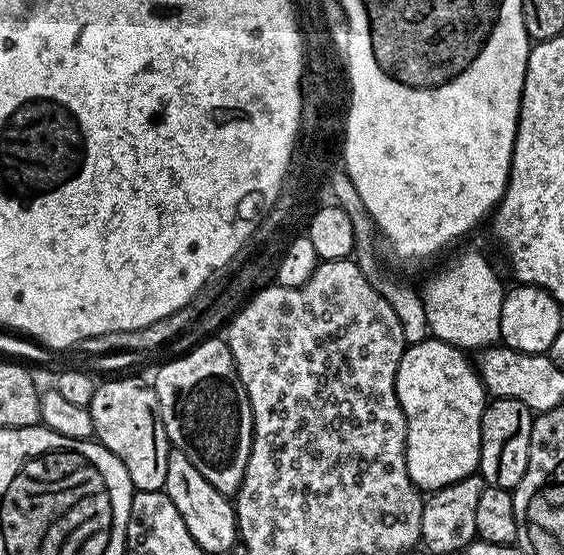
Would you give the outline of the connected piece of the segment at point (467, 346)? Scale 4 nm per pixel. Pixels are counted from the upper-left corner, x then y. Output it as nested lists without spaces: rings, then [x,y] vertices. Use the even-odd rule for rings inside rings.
[[[475,251],[461,254],[421,289],[430,336],[464,351],[484,350],[498,344],[505,292],[505,285],[481,254]]]

